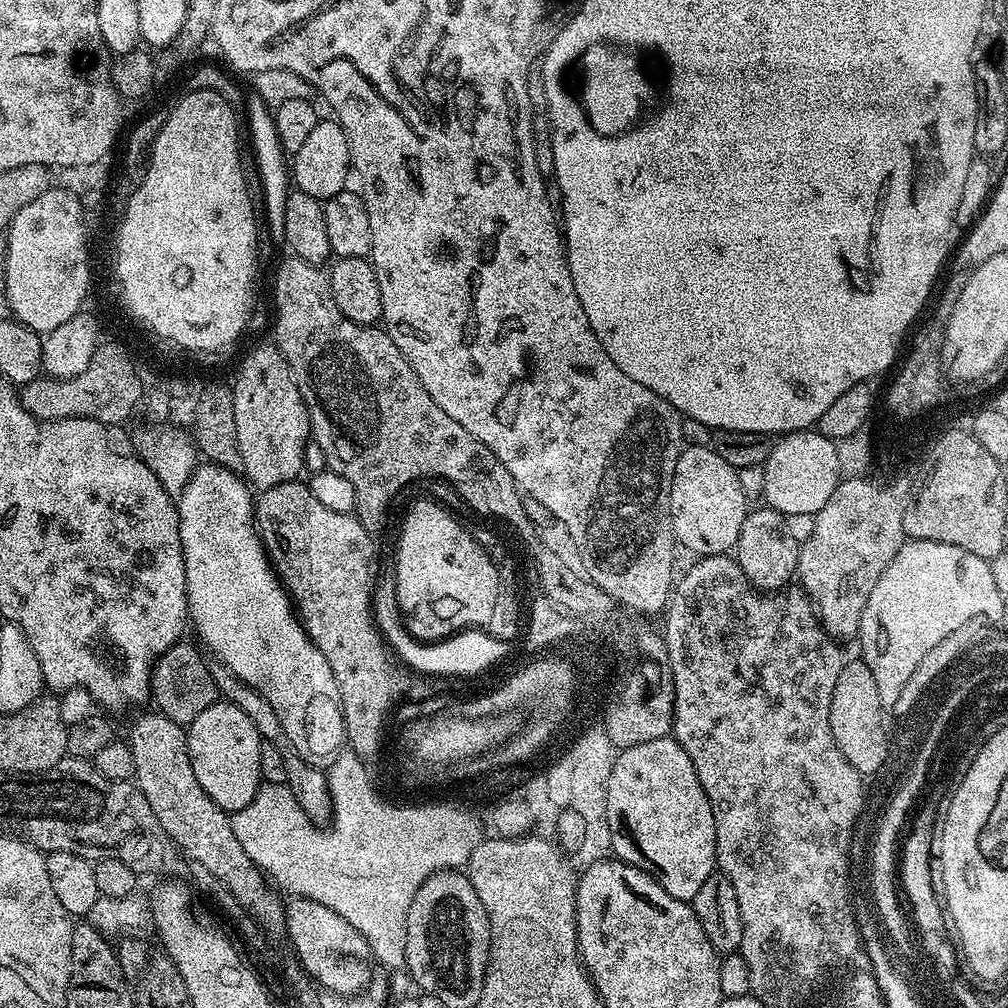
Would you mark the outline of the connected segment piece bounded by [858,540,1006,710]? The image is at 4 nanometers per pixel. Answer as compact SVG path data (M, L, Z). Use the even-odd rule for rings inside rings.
M908 540L898 554L886 566L878 578L874 590L860 615L860 652L864 664L874 674L878 686L878 698L885 710L891 710L901 696L902 689L911 674L918 668L919 662L952 631L958 630L960 624L975 615L985 615L991 622L1001 619L1005 597L1000 595L998 586L994 586L994 574L990 574L988 561L962 550L958 546L926 542L925 540Z

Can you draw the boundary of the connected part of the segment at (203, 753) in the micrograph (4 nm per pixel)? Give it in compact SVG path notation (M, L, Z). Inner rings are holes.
M217 702L211 704L198 718L194 718L192 724L187 725L188 733L188 753L190 754L190 766L194 766L194 778L198 778L198 786L210 794L210 798L223 808L225 812L231 814L242 810L256 796L259 790L262 777L260 775L260 742L261 735L259 730L254 726L238 706L227 702Z

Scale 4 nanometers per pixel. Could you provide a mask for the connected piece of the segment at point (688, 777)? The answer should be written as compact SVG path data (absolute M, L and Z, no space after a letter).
M664 736L623 749L618 756L612 768L607 769L608 788L604 802L604 816L612 839L611 855L654 877L666 894L685 902L692 901L702 882L706 882L717 867L716 827L712 807L686 750L676 739Z

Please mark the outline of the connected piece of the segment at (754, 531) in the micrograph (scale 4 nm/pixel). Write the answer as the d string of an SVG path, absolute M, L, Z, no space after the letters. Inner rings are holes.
M767 506L745 515L742 530L734 545L734 558L742 566L749 582L763 592L780 591L795 577L799 569L800 540L797 539L783 513Z

